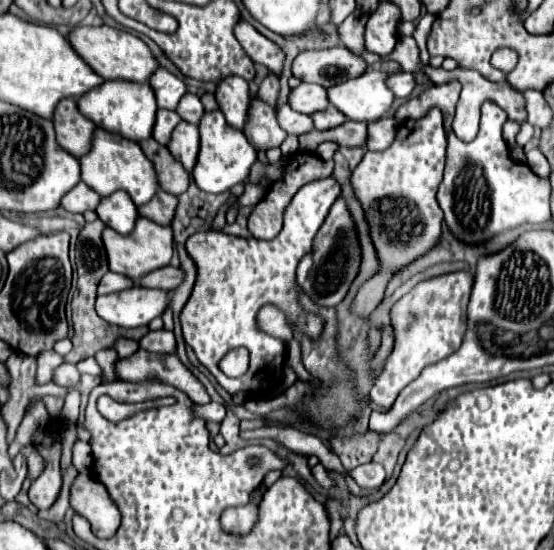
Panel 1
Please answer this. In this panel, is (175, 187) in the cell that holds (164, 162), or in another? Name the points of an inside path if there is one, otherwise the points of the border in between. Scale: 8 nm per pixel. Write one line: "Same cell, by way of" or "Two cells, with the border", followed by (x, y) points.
Same cell, by way of (172, 185)

